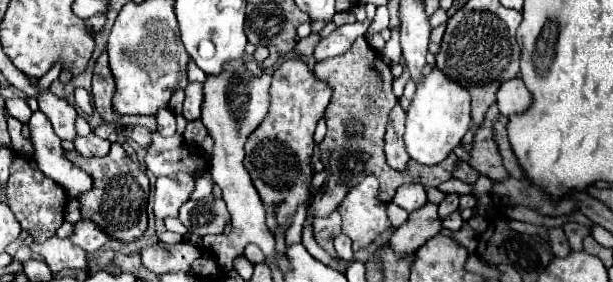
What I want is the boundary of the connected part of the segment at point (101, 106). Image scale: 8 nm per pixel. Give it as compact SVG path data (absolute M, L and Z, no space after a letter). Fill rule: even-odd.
M103 53L97 59L95 65L95 73L93 73L93 97L95 97L95 109L97 113L109 121L109 123L121 123L125 127L129 125L141 125L147 127L149 131L155 131L155 117L135 117L135 115L119 115L113 109L113 93L115 93L115 81L113 81L113 73L109 69L109 61L107 61L107 53Z

